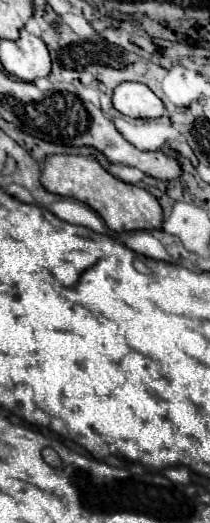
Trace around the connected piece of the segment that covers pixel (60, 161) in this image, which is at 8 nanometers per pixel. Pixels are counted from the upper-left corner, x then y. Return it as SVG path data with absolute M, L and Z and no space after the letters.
M49 154L43 160L41 184L47 192L75 198L89 204L95 212L101 214L105 224L115 232L131 230L155 230L163 224L163 210L153 194L147 190L127 184L111 176L93 156L73 156L73 154Z

